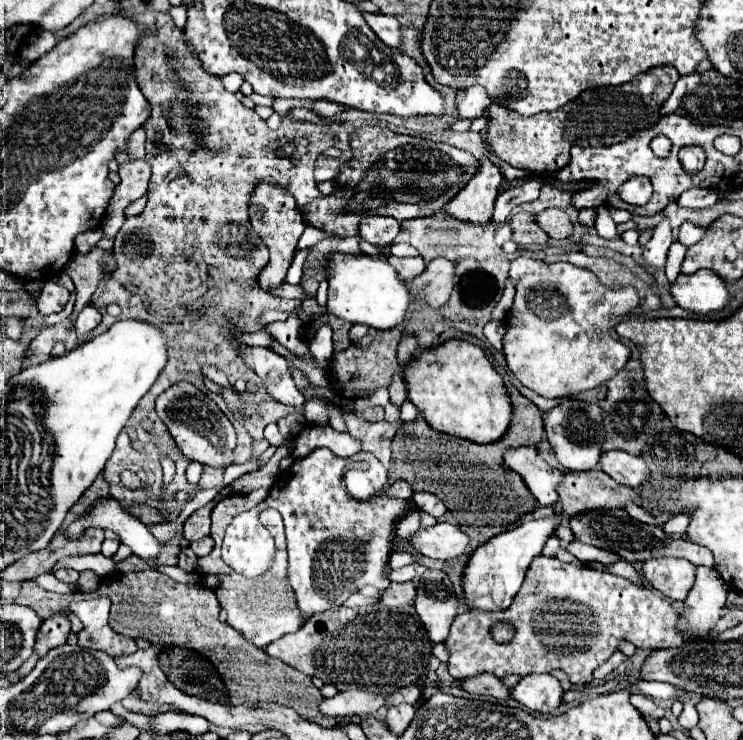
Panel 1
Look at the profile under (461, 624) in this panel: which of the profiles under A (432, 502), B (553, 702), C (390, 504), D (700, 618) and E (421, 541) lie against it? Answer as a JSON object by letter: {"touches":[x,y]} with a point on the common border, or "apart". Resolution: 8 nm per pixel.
{"A":"apart","B":{"touches":[535,673]},"C":"apart","D":{"touches":[682,629]},"E":"apart"}

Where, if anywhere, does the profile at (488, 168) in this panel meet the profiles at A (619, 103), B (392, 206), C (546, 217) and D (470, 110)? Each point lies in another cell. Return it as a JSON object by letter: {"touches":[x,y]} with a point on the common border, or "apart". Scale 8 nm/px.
{"A":{"touches":[488,146]},"B":{"touches":[463,186]},"C":"apart","D":"apart"}

